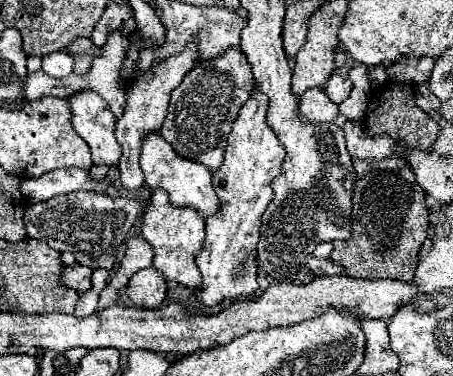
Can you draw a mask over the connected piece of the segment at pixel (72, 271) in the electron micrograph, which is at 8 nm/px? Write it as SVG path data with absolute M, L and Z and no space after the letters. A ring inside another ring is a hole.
M81 264L75 266L65 266L65 274L63 274L63 284L75 288L77 292L85 292L87 288L91 288L91 274L93 270Z

